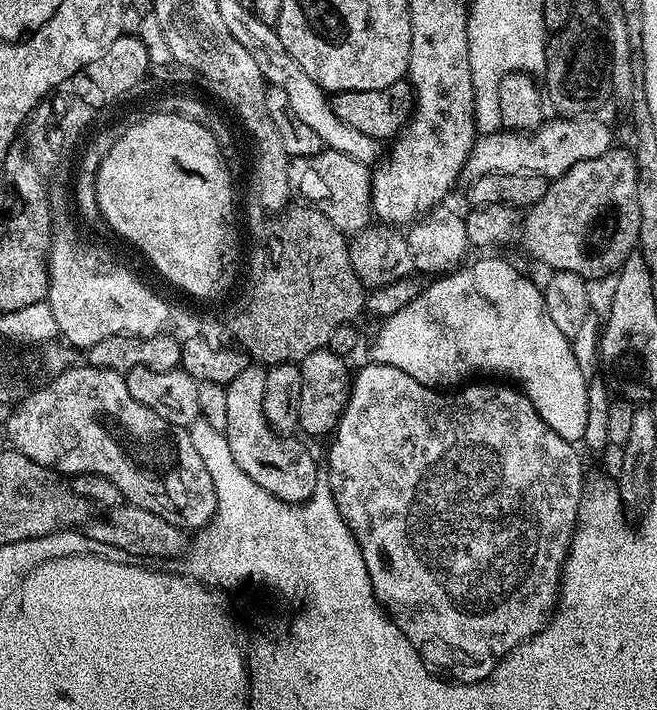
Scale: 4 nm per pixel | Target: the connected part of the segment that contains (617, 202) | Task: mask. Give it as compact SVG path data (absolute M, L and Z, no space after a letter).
M613 146L609 148L606 154L602 154L598 158L590 158L590 162L578 162L578 166L570 166L570 170L566 170L566 174L562 174L557 180L551 181L546 190L546 194L542 194L542 198L537 204L527 209L522 216L522 227L518 233L518 240L524 243L524 248L529 252L532 260L541 260L546 262L546 266L550 266L558 272L569 272L570 274L578 274L583 280L595 282L603 276L611 277L619 268L624 265L624 260L631 252L637 251L639 242L639 208L638 208L638 172L636 168L636 159L633 153L626 147L619 148Z

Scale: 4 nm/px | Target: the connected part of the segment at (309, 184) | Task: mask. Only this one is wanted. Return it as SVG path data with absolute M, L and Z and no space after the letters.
M322 150L318 154L291 157L288 177L295 195L316 207L339 232L355 234L369 227L372 212L372 174L369 165L341 152Z

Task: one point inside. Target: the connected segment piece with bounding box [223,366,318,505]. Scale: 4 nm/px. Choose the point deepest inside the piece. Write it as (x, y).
(283, 466)

